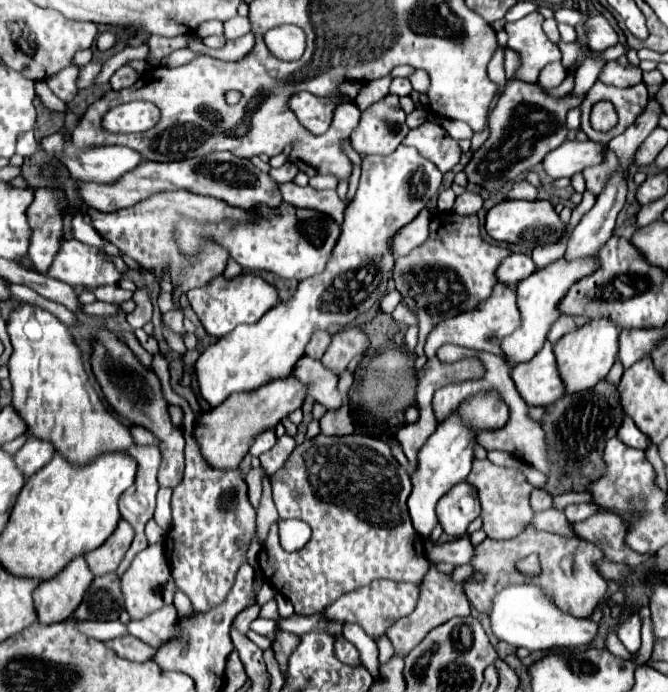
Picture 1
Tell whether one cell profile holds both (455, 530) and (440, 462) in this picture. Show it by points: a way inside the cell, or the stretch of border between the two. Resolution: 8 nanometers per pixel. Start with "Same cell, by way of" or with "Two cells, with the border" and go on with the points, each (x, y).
Two cells, with the border (439, 524), (436, 509), (438, 503), (440, 502), (440, 499), (452, 487), (454, 487), (456, 483), (459, 483), (463, 480), (467, 480)

